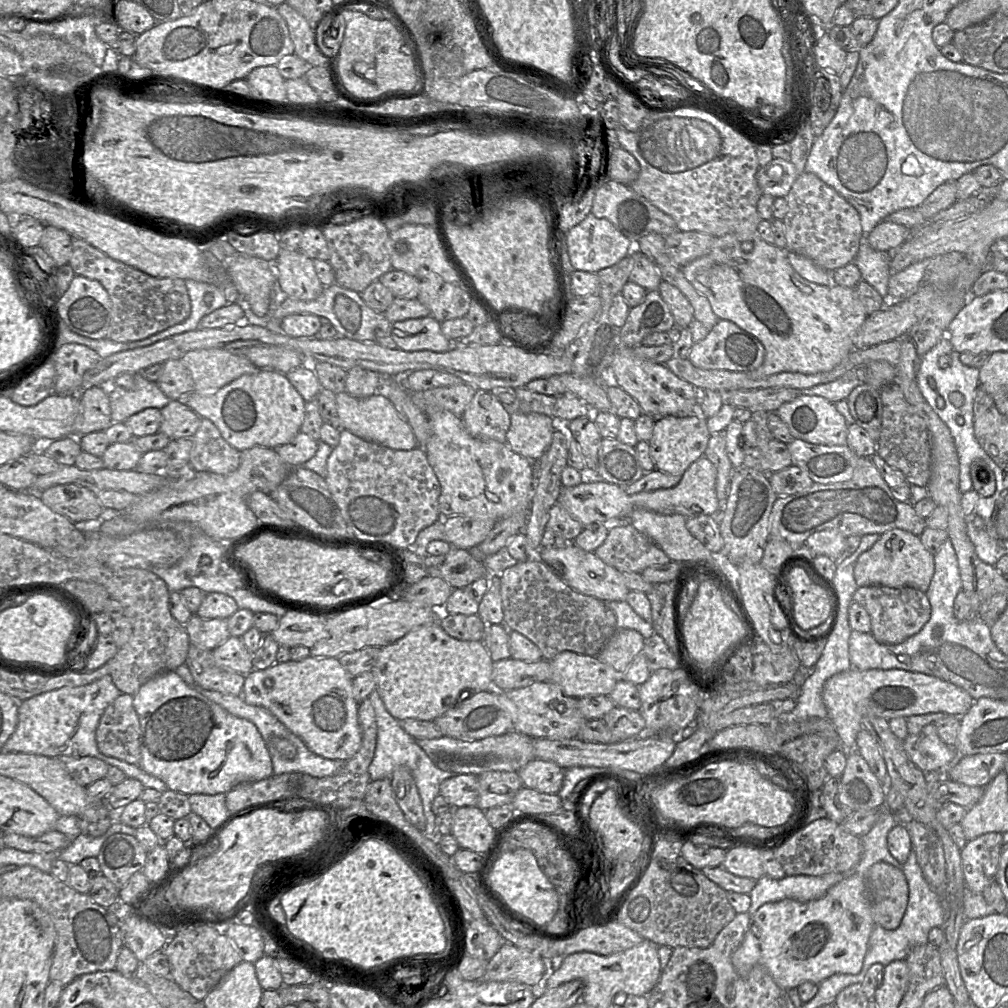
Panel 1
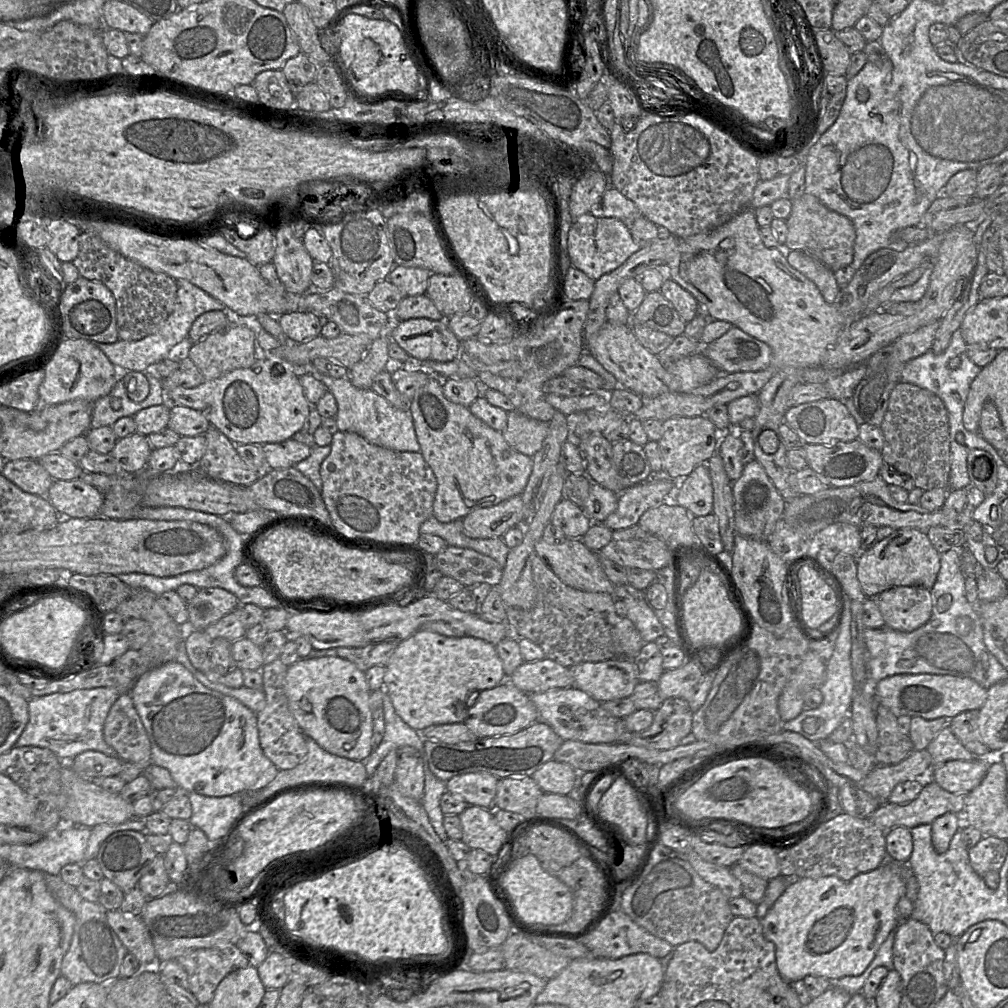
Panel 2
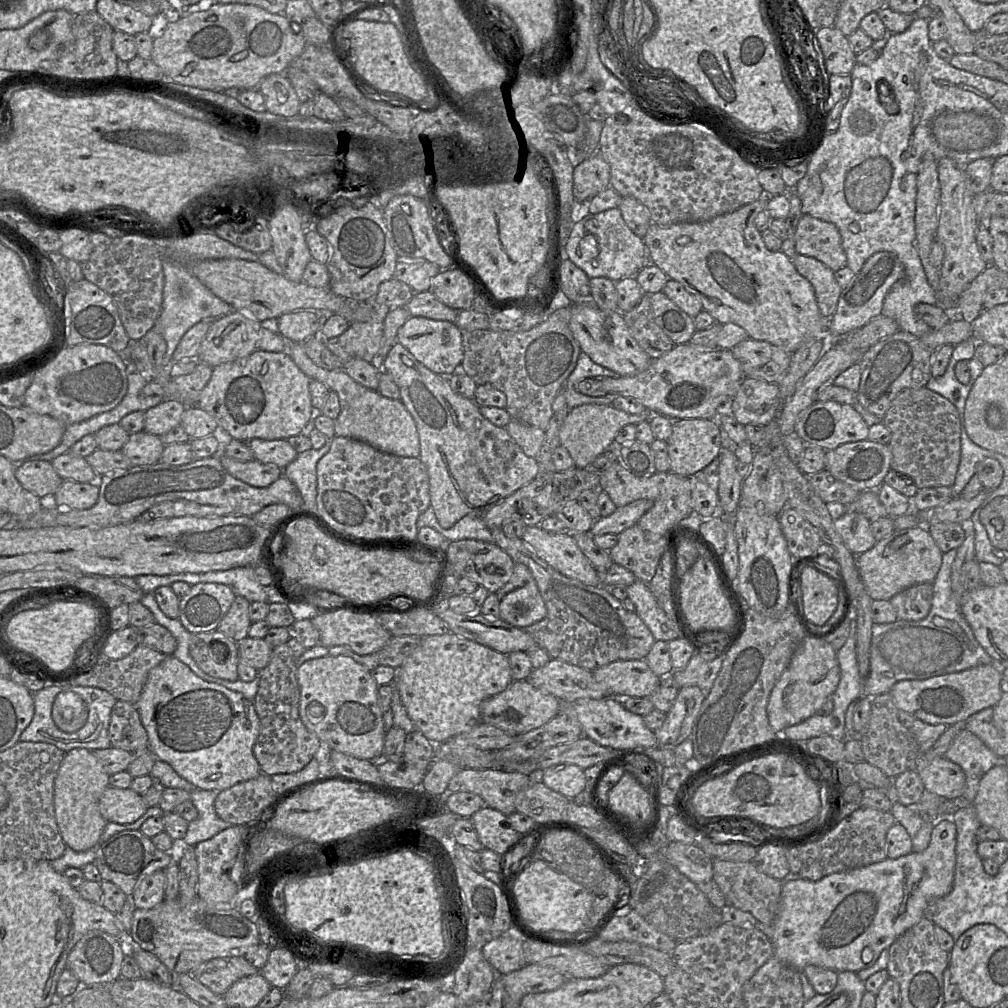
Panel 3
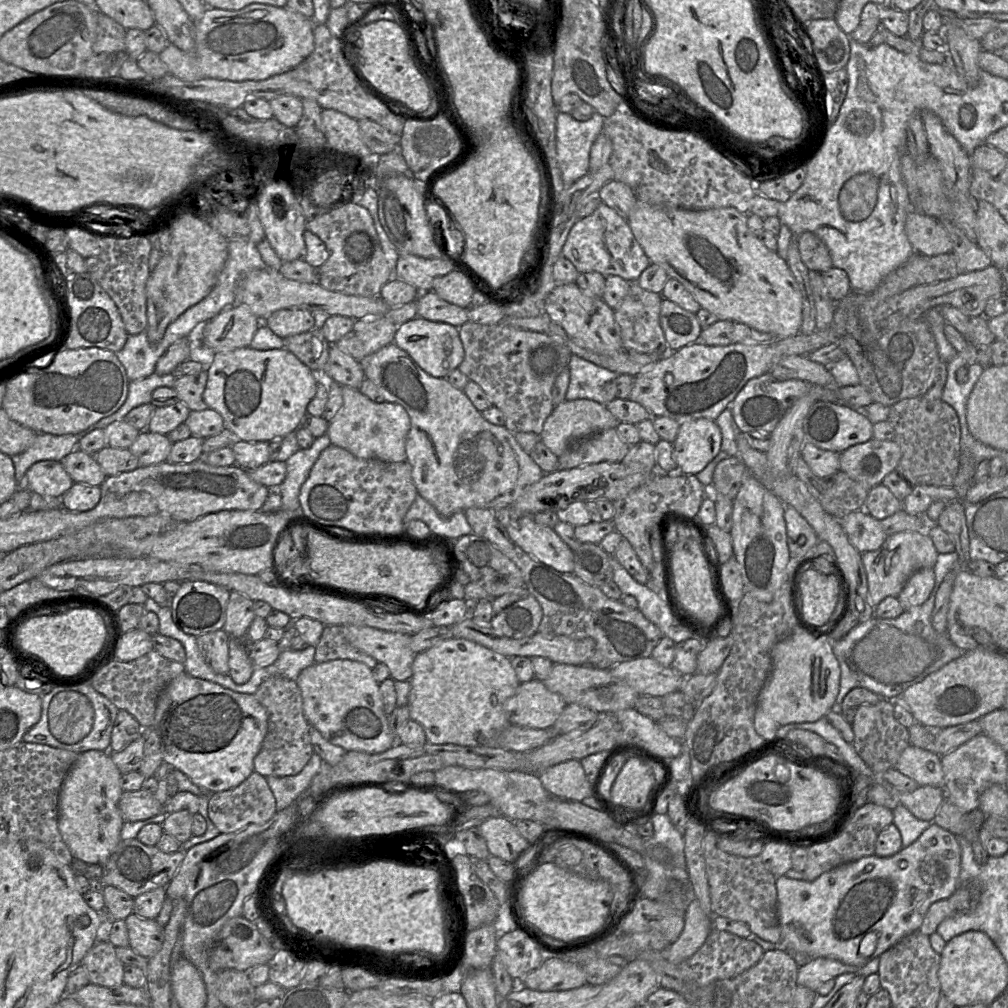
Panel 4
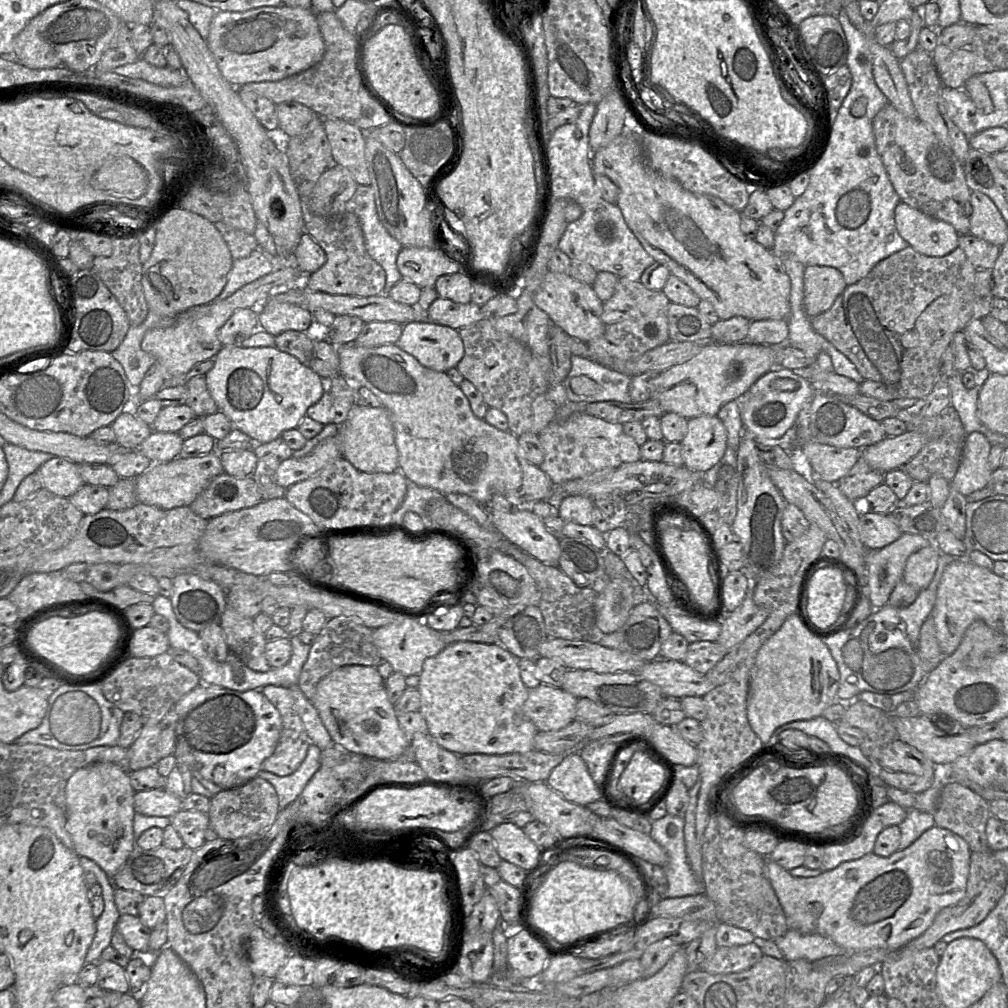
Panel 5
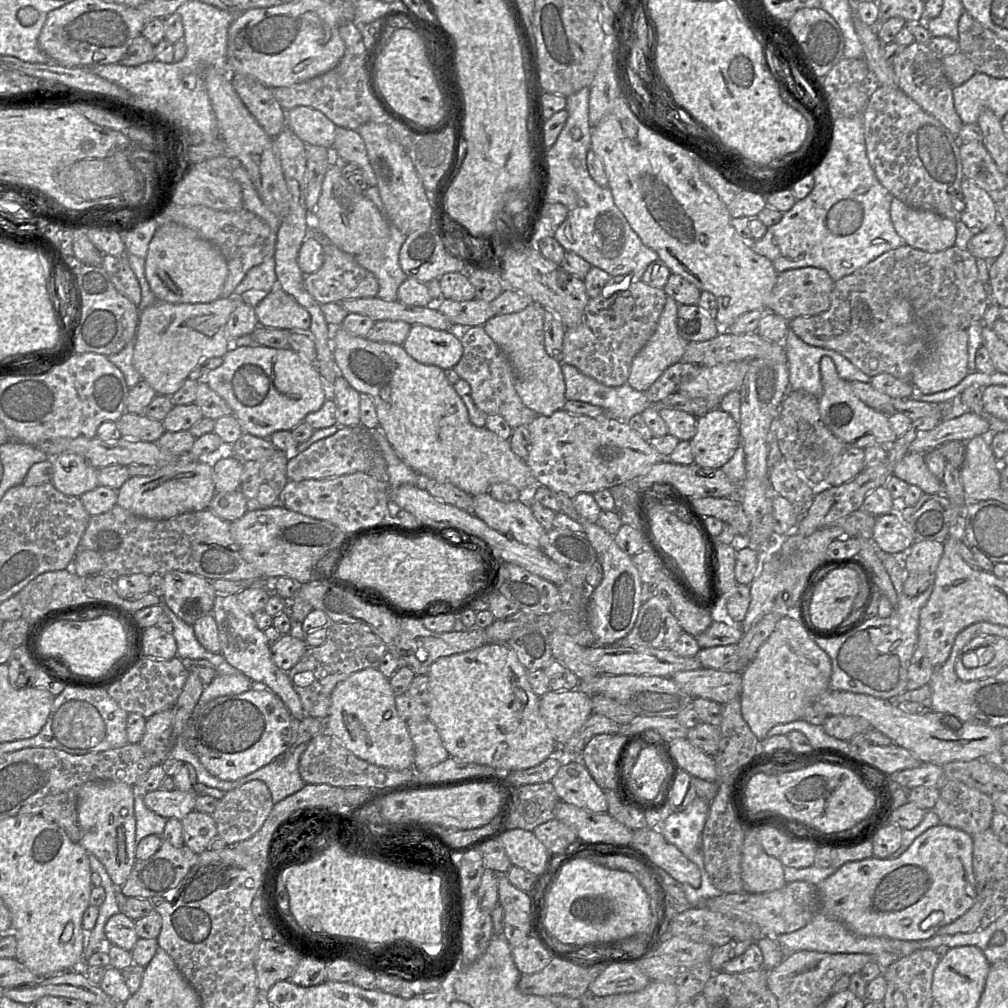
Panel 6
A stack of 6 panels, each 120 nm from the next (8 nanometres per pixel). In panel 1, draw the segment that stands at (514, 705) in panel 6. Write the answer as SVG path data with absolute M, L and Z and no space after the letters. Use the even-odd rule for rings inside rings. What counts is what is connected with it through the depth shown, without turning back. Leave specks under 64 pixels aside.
M438 622L419 626L380 649L371 669L386 710L396 720L433 721L464 696L494 689L493 661L482 641L462 641L445 632Z

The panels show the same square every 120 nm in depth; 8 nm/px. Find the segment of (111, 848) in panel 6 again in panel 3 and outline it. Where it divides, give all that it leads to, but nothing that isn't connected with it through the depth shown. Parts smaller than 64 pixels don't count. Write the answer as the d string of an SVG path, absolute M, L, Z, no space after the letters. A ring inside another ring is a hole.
M75 748L65 753L54 783L54 810L61 837L76 852L99 845L107 824L99 809L99 798L109 787L110 775L91 750Z

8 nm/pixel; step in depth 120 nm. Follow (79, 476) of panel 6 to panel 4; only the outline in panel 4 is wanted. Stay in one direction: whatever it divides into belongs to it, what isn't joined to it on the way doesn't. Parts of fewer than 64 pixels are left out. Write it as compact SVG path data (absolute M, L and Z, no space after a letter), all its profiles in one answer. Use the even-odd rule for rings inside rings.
M42 460L27 470L22 486L40 496L62 497L73 484L60 461Z

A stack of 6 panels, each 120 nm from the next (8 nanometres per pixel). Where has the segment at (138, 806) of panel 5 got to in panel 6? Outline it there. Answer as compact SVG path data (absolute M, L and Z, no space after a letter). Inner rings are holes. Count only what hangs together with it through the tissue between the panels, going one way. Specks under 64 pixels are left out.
M155 790L144 794L145 805L156 814L168 818L182 820L195 810L197 793L194 790L180 791Z

